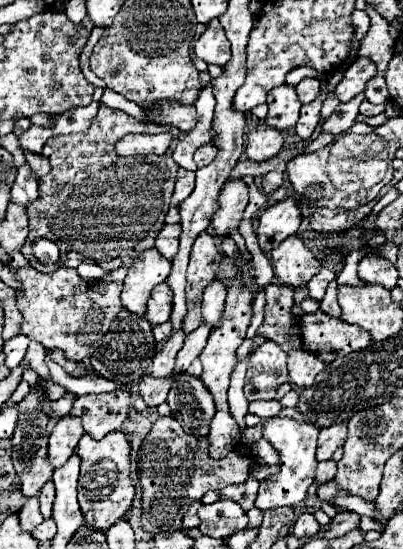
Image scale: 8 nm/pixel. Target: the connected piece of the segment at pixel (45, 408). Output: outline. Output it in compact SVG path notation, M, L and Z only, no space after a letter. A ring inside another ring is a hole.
M65 394L63 398L59 398L57 402L39 402L39 410L41 412L47 412L47 416L51 416L51 418L63 418L63 416L67 416L69 414L69 410L71 410L71 406L73 406L73 402L75 402L75 394Z

